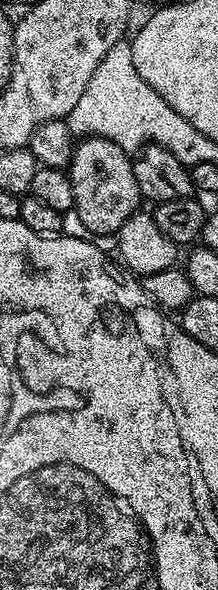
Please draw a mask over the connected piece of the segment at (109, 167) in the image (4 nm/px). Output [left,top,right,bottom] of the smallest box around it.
[66,136,142,237]

